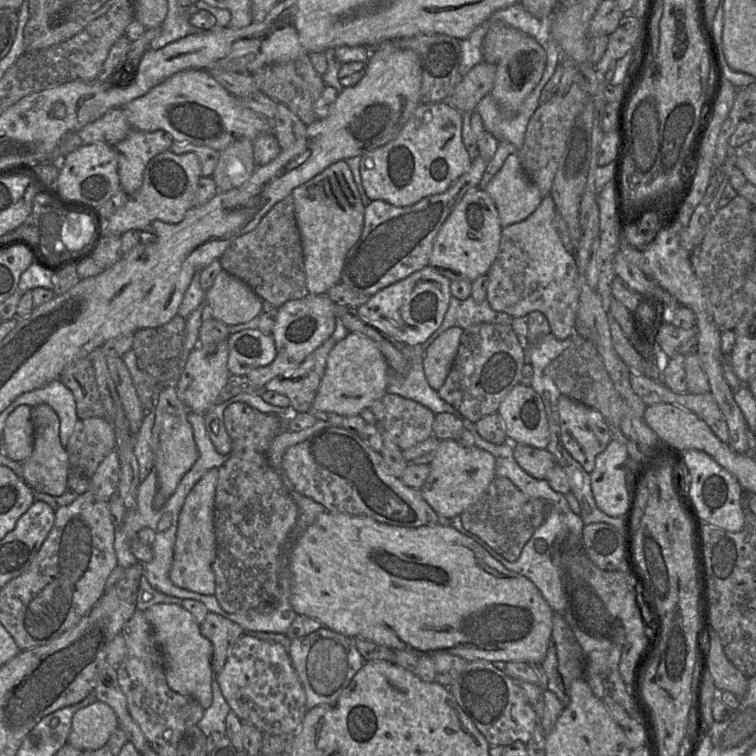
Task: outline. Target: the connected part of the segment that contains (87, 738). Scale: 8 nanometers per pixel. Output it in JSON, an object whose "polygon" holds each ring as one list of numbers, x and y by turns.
{"polygon":[[96,700,73,715,68,744,80,751,100,749,118,727,114,710]]}

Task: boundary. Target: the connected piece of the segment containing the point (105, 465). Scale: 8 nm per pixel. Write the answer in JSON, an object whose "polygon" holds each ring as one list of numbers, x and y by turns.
{"polygon":[[113,450,99,464,89,482,88,491,99,501,109,502,119,481,119,457]]}

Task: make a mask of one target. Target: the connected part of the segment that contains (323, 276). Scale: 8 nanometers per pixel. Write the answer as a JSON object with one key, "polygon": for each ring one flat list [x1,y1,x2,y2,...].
{"polygon":[[346,160,331,164,309,181,296,187,291,196,294,198,295,220,302,242,307,290,312,294,326,294,331,287,340,283,345,257,361,236,365,205,361,201,360,193]]}

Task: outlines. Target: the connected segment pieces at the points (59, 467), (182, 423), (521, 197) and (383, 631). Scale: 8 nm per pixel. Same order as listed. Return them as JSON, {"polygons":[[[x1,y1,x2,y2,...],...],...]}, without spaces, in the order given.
{"polygons":[[[38,404,32,407,31,421,34,428,34,446,31,455,19,462,23,468,23,480,32,490,50,496,60,496,68,491,67,478,70,464,66,449,59,437,59,417,48,404]],[[166,387,158,394,155,405,155,421,151,435,153,466,157,474,157,491,154,505,163,507,176,490,182,477,198,458,198,450,191,424,187,420,189,410,177,397,175,387]],[[517,154,507,157,485,190,495,203,502,228,527,219,543,198,524,172]],[[326,510,311,525,300,532,294,540,292,539,288,570,290,573,289,601,294,611,298,615,314,618,323,627,351,639,365,639,387,646,391,650,398,649,410,652,418,657,448,653,459,656,467,662,474,660,486,660,491,663,525,662,535,666,541,664,549,646,554,612,538,588,528,578,505,568,475,540,462,534,445,521,418,528,398,527,368,517,332,513]]]}

